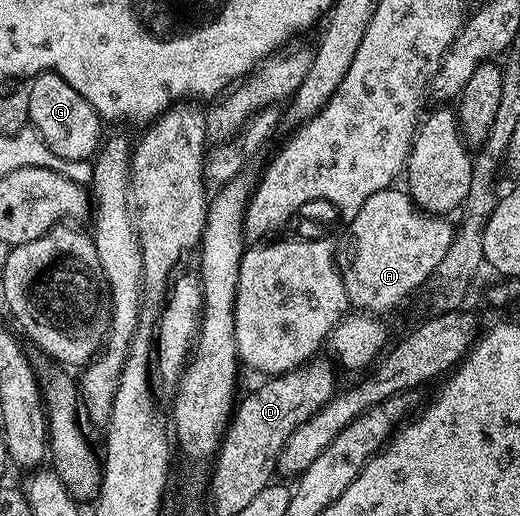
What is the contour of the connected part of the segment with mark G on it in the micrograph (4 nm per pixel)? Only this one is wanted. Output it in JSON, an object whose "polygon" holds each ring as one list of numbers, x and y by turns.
{"polygon":[[39,73,31,78,28,85,30,91,30,125,38,135,64,161,87,161,95,158,101,144,100,125,102,118,96,114,94,107,62,79,57,73]]}

